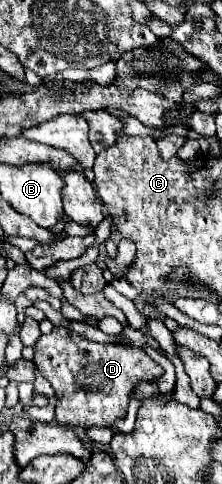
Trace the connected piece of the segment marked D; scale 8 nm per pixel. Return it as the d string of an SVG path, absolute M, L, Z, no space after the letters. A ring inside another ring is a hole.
M55 327L49 335L41 335L35 345L35 365L41 375L51 383L55 395L59 395L59 403L55 407L55 421L65 427L81 427L87 429L91 425L113 425L115 419L123 419L127 413L129 393L139 381L153 381L163 373L163 367L155 363L143 349L117 345L117 343L95 343L87 341L65 327Z

